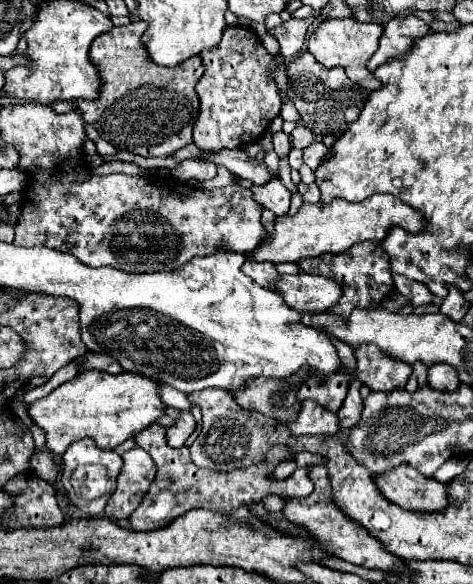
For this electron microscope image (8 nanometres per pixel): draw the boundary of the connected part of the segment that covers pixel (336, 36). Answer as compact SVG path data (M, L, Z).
M355 18L323 20L323 22L315 28L313 36L309 38L307 48L309 48L309 52L315 56L315 60L317 60L319 64L323 64L325 68L335 68L335 66L345 68L347 76L349 76L355 84L359 84L359 86L367 88L369 92L373 92L373 90L379 90L383 84L381 84L381 80L377 80L377 78L373 76L373 72L367 70L367 62L369 62L369 58L375 54L375 50L377 50L377 46L379 46L381 34L383 34L383 26L381 26L381 24L361 24L361 22L357 22Z

